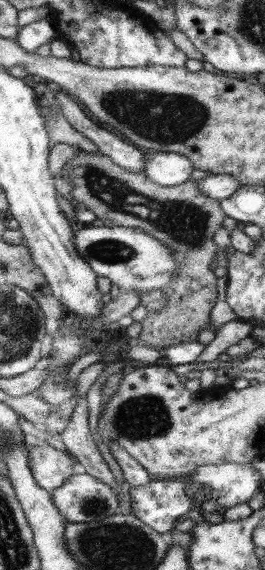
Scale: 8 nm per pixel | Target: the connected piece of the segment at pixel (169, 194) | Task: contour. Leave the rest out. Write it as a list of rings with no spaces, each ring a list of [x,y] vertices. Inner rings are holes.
[[[79,150],[77,155],[64,166],[64,169],[72,185],[71,200],[81,203],[100,220],[109,219],[115,226],[138,228],[147,236],[155,237],[157,242],[168,248],[173,259],[179,263],[175,276],[162,289],[167,295],[167,305],[157,313],[149,312],[147,317],[141,321],[143,328],[138,337],[140,341],[149,347],[159,349],[183,342],[198,341],[197,334],[202,334],[204,329],[211,330],[209,319],[211,319],[211,309],[217,299],[217,289],[215,289],[217,275],[211,269],[211,261],[217,255],[217,245],[213,241],[213,235],[223,227],[223,219],[226,215],[219,209],[218,199],[204,195],[198,187],[198,181],[190,180],[176,187],[163,187],[148,179],[146,175],[132,173],[119,167],[109,156],[102,153],[87,153]]]

